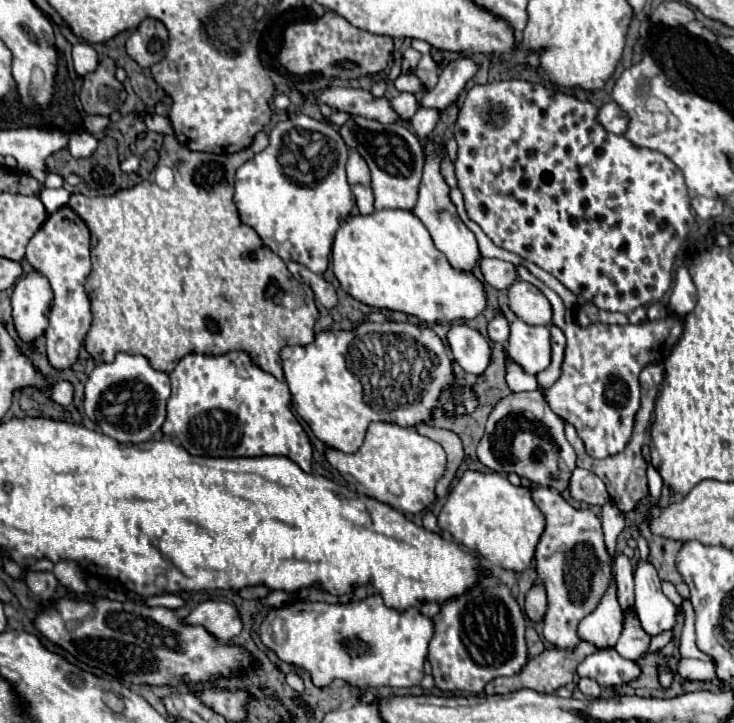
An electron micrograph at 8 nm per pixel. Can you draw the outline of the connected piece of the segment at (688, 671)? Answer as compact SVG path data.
M679 658L677 674L679 674L683 680L707 682L707 680L713 680L713 678L715 678L715 666L713 666L711 662L703 662L703 660Z

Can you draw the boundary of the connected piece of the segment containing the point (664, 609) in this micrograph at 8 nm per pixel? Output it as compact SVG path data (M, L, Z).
M641 560L635 570L635 610L649 636L671 632L677 624L677 606L661 592L657 570Z

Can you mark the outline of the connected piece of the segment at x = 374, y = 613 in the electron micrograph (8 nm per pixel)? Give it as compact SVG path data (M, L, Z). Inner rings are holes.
M371 594L365 600L347 604L335 602L293 602L271 610L261 624L261 642L277 654L279 660L305 670L317 688L331 686L335 680L345 680L351 688L411 688L423 678L423 662L427 644L433 636L433 620L419 614L417 608L405 612L385 606L381 594ZM279 618L285 630L285 642L273 642L271 622Z

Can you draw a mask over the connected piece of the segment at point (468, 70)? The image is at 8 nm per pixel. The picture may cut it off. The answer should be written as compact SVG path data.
M463 56L463 58L459 58L459 60L449 62L449 64L441 70L437 86L423 96L421 106L445 110L451 102L457 100L459 92L465 88L465 84L467 84L477 72L479 72L479 62L477 62L473 56Z

